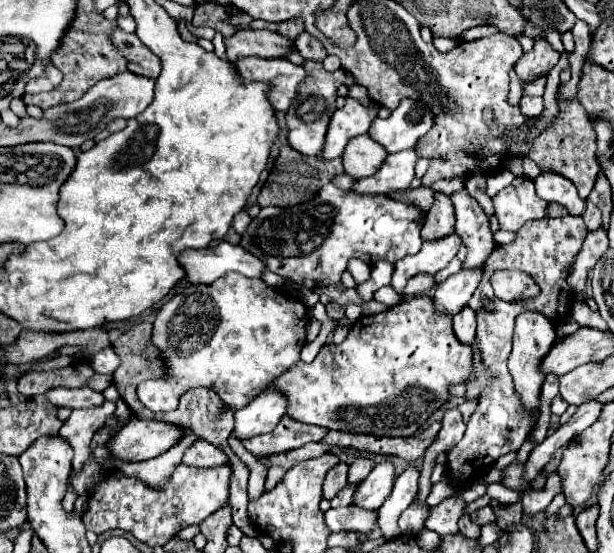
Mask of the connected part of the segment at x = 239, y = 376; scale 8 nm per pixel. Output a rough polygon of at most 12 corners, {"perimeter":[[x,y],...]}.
{"perimeter":[[224,275],[156,315],[151,411],[246,407],[300,361],[306,305]]}

